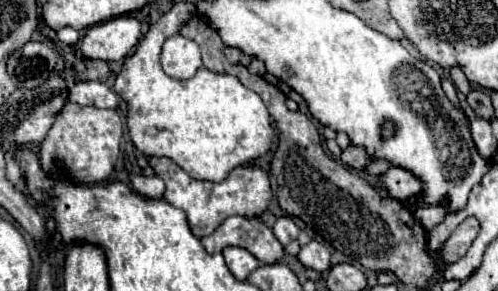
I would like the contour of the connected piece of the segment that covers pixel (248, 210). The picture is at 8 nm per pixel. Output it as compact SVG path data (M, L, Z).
M153 156L149 160L149 164L157 172L157 176L165 180L165 196L163 198L187 214L191 232L197 238L203 238L203 236L209 236L211 232L215 232L215 228L227 216L235 216L235 214L237 216L259 216L271 200L269 176L261 168L239 166L227 176L227 180L215 184L215 182L203 182L203 180L191 178L181 166L177 166L169 158L155 158Z

